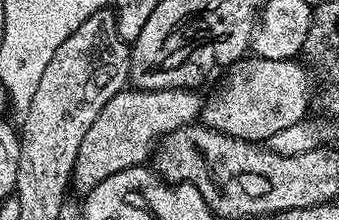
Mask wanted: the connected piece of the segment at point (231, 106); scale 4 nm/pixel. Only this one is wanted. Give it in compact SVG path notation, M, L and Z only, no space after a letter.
M253 55L252 60L248 59L241 58L227 69L228 81L224 89L203 101L200 120L205 128L213 128L236 140L266 142L274 138L278 130L286 130L286 126L294 126L309 115L314 80L309 69L296 58L267 60Z

